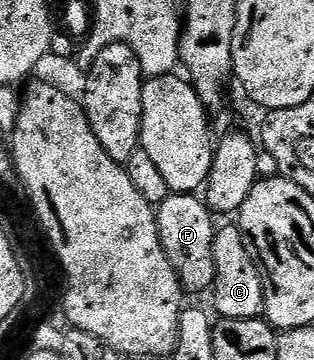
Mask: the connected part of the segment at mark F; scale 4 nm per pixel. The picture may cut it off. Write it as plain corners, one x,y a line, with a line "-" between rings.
170,193
156,209
157,229
161,248
168,256
180,279
181,287
190,295
208,291
215,278
213,244
216,225
213,214
204,199
194,193

